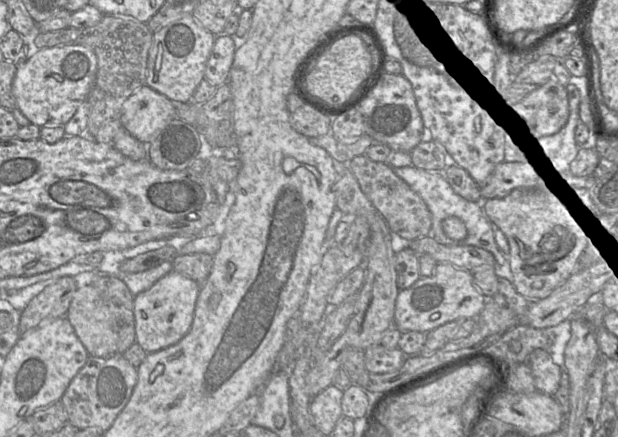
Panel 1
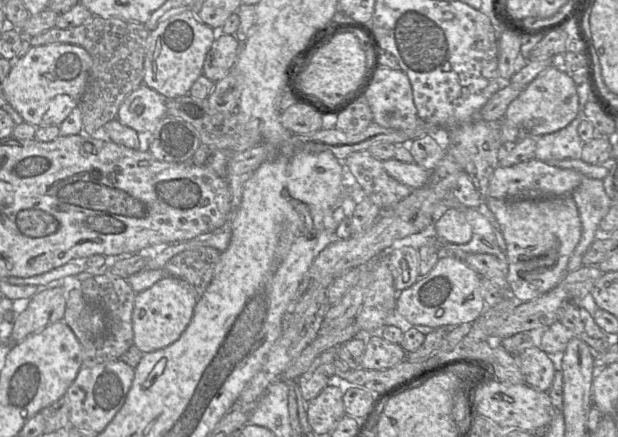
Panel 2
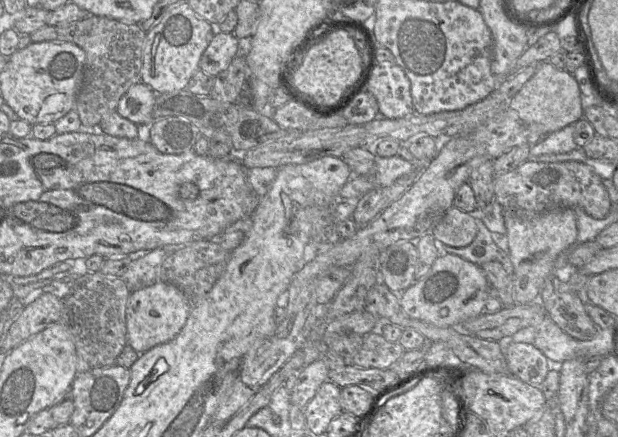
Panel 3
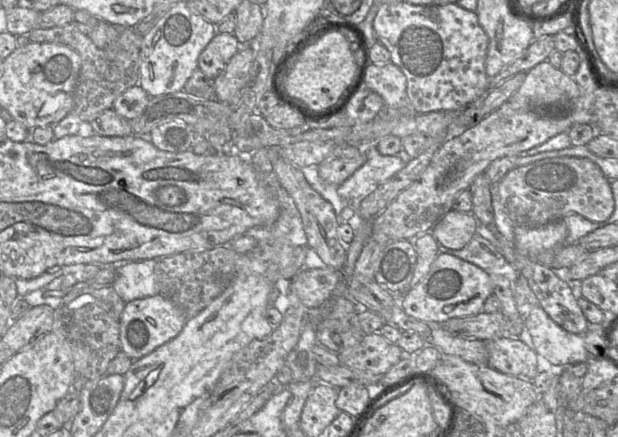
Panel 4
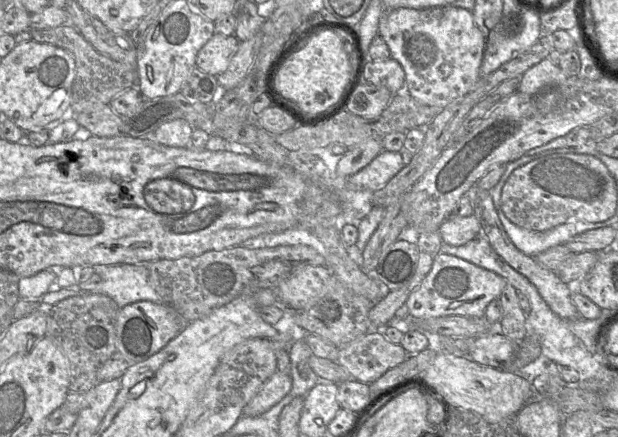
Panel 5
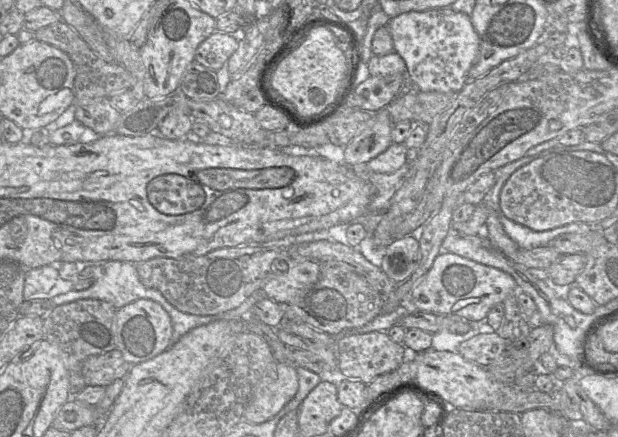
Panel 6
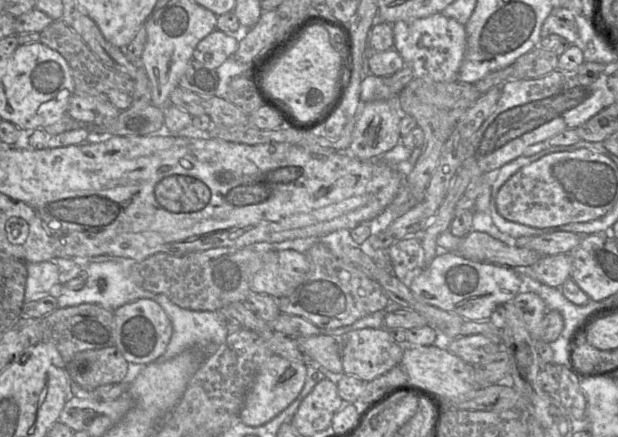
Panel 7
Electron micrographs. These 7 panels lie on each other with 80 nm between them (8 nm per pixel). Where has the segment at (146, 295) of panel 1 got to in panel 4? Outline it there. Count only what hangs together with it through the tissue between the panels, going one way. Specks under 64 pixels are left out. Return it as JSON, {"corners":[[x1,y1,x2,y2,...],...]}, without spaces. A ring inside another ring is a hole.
{"corners":[[161,294,127,302,120,316,121,350,132,360,139,359,175,338,186,320,181,310]]}

